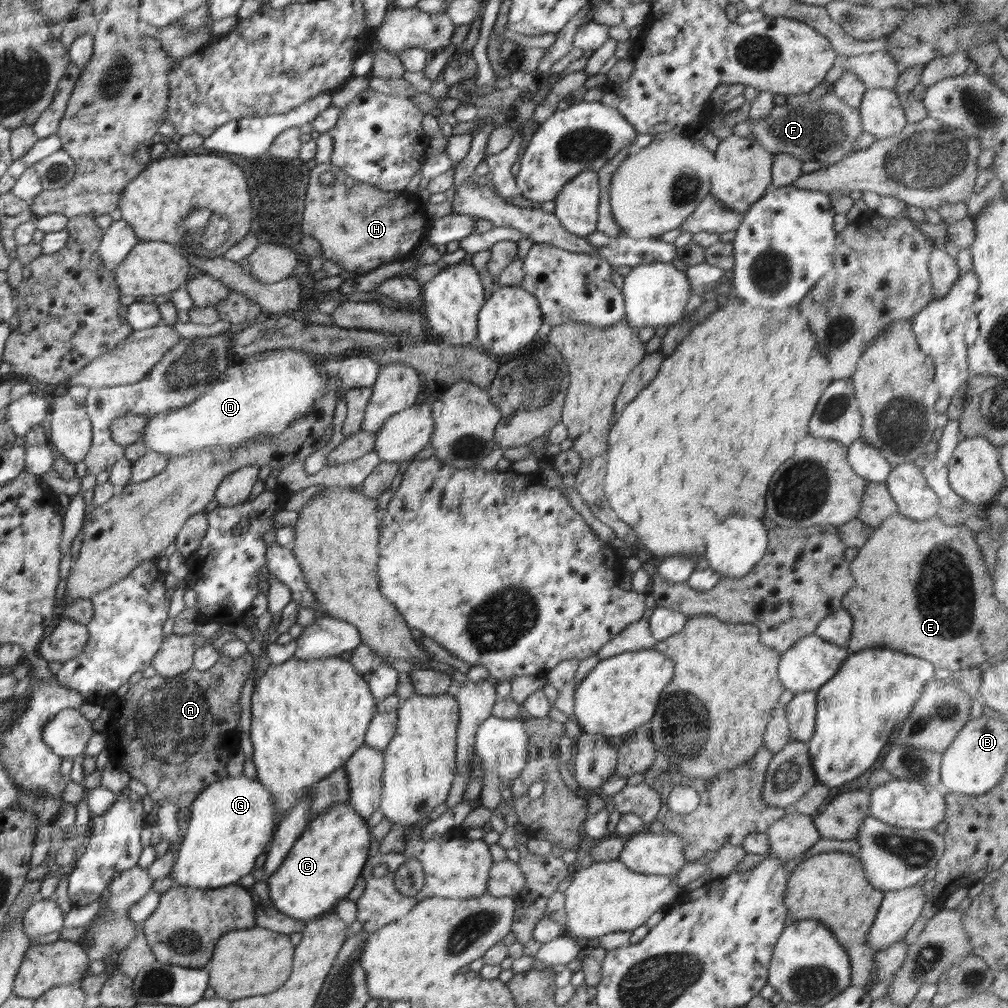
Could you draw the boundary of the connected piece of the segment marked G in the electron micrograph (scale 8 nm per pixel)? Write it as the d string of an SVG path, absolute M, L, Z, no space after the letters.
M245 775L227 776L205 788L191 804L189 827L176 852L175 863L170 872L172 888L191 887L192 889L216 889L238 884L240 879L253 873L256 858L266 851L274 832L272 793L258 779Z

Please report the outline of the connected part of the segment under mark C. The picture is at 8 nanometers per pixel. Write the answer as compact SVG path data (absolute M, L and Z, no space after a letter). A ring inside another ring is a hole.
M349 802L336 803L314 820L310 820L306 825L306 830L302 832L302 842L296 840L296 844L292 846L292 852L288 852L286 860L282 861L276 872L266 881L274 908L284 912L286 916L302 920L306 924L324 916L324 912L346 899L348 893L354 888L358 877L361 876L365 862L368 860L371 840L371 828Z

